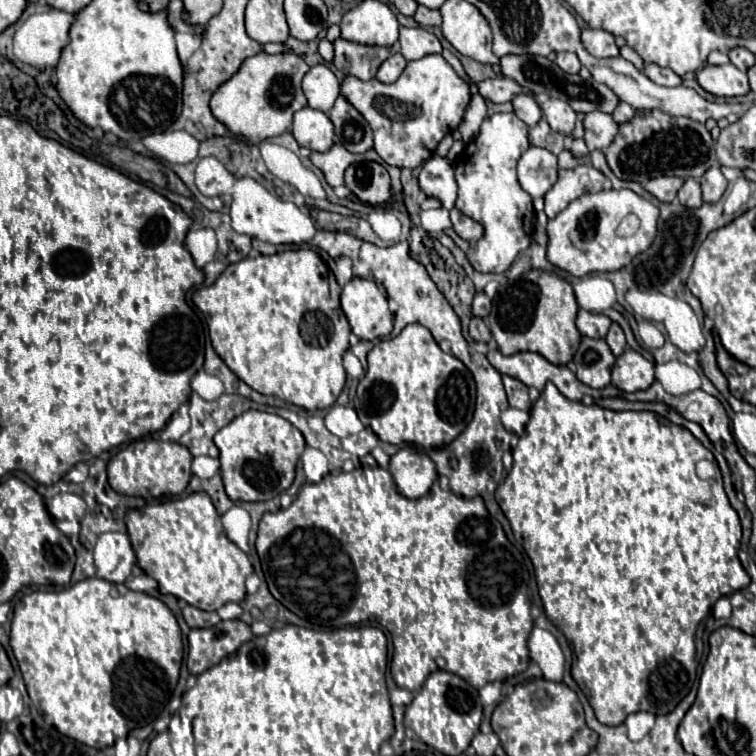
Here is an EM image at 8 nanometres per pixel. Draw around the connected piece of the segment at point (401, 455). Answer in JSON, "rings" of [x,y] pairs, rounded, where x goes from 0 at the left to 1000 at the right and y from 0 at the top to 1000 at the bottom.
{"rings":[[[532,591],[516,604],[516,626],[526,652],[540,660],[553,660],[566,652],[569,642],[579,634],[571,607],[550,591]]]}

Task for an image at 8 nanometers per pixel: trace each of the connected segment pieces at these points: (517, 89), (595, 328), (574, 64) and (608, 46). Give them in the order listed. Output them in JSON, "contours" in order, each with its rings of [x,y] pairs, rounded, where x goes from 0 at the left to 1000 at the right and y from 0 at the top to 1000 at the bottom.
{"contours":[[[[653,102],[653,104],[640,104],[627,110],[632,115],[632,123],[648,134],[648,136],[669,136],[677,134],[677,128],[683,128],[685,123],[698,123],[698,118],[688,115],[683,107],[672,104],[672,102]]],[[[767,409],[765,417],[762,417],[762,433],[765,433],[765,438],[770,443],[775,443],[775,446],[783,446],[783,448],[802,446],[807,427],[810,425],[802,417],[796,417],[796,414],[780,414],[780,411]]],[[[738,70],[735,73],[735,83],[749,97],[765,97],[767,89],[770,89],[767,78],[762,75],[762,70]]],[[[770,38],[767,41],[767,54],[772,54],[772,65],[796,78],[796,75],[815,75],[817,62],[812,57],[812,49],[804,41],[796,38]]]]}

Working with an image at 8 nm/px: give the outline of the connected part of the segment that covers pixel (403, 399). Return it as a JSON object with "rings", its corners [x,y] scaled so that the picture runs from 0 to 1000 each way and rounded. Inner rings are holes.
{"rings":[[[553,427],[534,433],[526,446],[503,451],[492,459],[492,464],[487,467],[484,496],[476,501],[471,517],[471,544],[476,557],[484,565],[489,562],[492,570],[505,583],[521,589],[540,586],[561,594],[587,591],[593,589],[593,583],[601,583],[624,557],[627,530],[630,530],[630,512],[619,485],[601,470],[587,467],[574,451],[571,440]]]}

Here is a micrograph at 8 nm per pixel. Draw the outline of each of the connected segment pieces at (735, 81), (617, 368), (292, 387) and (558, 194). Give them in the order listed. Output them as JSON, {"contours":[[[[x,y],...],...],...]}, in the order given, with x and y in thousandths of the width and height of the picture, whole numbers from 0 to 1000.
{"contours":[[[[968,83],[931,86],[921,97],[921,104],[929,112],[929,118],[947,128],[981,128],[992,120],[987,97],[971,89]]],[[[828,462],[810,485],[810,509],[833,520],[857,515],[865,507],[865,483],[844,464]]],[[[384,329],[365,337],[325,340],[307,348],[278,380],[254,390],[257,403],[272,417],[278,451],[294,478],[336,517],[368,525],[405,544],[437,538],[455,507],[452,470],[460,464],[463,430],[450,409],[450,380],[437,374],[437,356],[413,329]]],[[[765,218],[759,224],[741,224],[735,245],[720,258],[720,279],[725,287],[733,287],[749,276],[762,261],[772,255],[788,255],[796,250],[799,231],[783,218]]]]}

